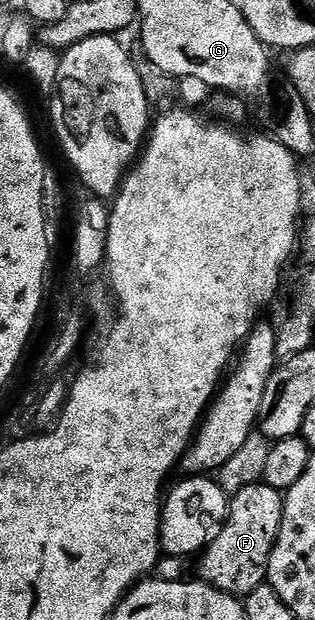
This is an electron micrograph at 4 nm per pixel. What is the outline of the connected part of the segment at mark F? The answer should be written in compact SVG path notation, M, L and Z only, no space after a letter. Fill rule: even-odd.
M265 482L233 493L226 520L200 556L202 565L197 575L205 584L219 588L230 596L244 598L256 590L256 586L267 583L268 562L282 525L283 499L279 489Z

